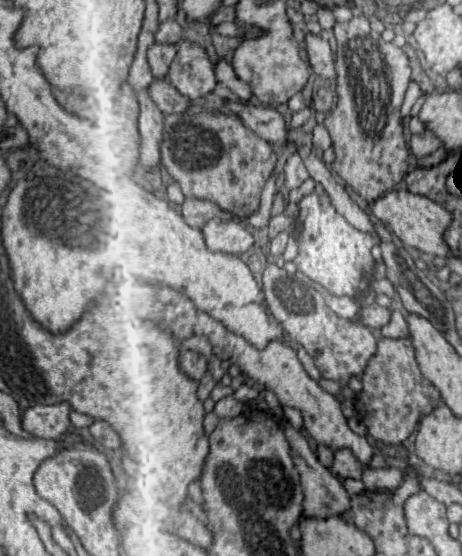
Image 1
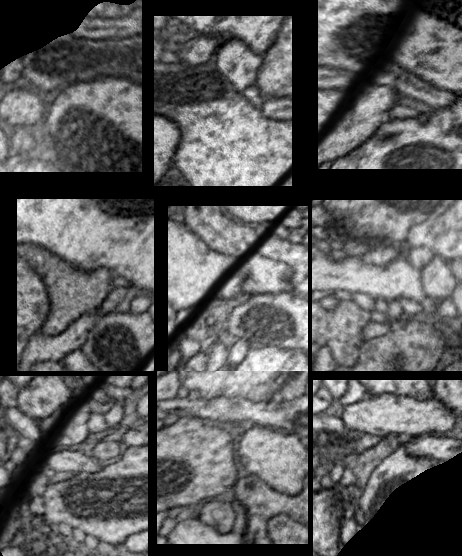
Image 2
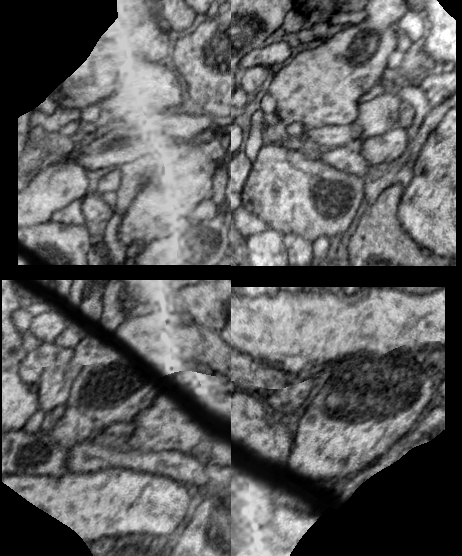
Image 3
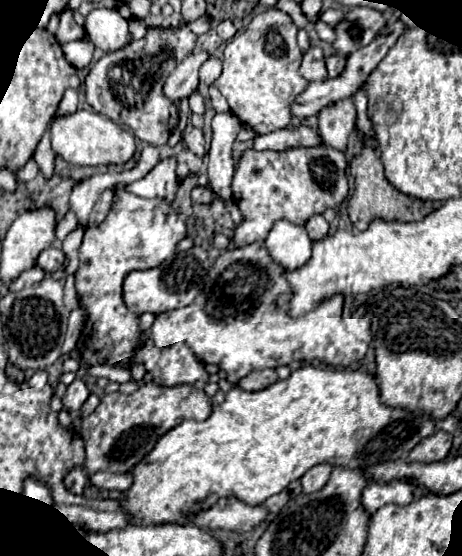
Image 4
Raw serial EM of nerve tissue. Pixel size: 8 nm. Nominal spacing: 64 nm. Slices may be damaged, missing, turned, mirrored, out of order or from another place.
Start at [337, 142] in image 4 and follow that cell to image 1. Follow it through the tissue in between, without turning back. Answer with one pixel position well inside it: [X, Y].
[158, 57]

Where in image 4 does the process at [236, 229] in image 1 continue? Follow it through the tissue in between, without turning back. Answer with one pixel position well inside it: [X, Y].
[293, 246]

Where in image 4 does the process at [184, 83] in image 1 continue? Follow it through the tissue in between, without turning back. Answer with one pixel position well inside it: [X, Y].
[312, 70]

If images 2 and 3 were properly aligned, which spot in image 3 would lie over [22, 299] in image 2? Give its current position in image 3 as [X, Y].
[426, 211]

